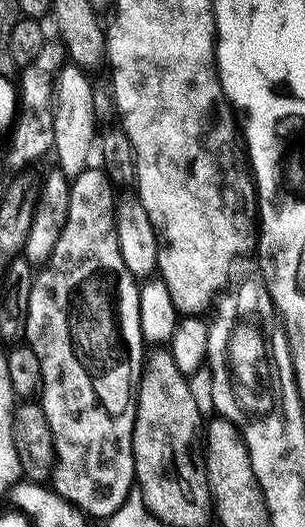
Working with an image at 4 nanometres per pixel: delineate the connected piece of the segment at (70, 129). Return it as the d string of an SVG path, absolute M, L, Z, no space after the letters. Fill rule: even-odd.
M65 65L59 72L57 73L57 77L55 78L55 112L53 113L53 141L55 142L55 146L53 148L53 159L56 159L58 170L63 171L67 176L74 177L76 175L80 175L82 171L88 170L89 164L87 163L91 159L91 151L93 155L93 148L97 143L97 130L95 131L95 91L91 88L91 79L86 70L76 65Z

